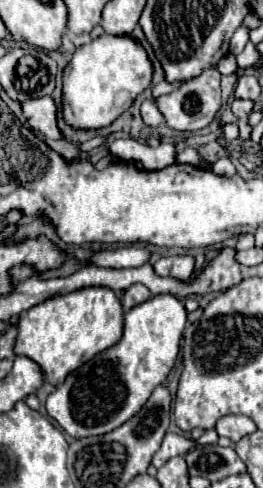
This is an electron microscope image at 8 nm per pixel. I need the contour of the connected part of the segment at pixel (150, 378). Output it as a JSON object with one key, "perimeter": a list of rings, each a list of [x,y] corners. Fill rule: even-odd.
{"perimeter":[[[158,294],[150,300],[134,306],[132,310],[128,310],[124,314],[122,338],[114,346],[110,346],[104,352],[90,358],[84,364],[84,372],[80,366],[78,370],[68,374],[66,380],[62,384],[58,384],[56,390],[46,398],[48,416],[52,416],[64,428],[64,432],[68,432],[74,438],[98,436],[98,434],[106,434],[106,432],[112,432],[114,428],[122,426],[146,404],[152,390],[166,380],[168,372],[172,370],[172,366],[176,362],[184,326],[186,326],[186,308],[172,294]]]}

